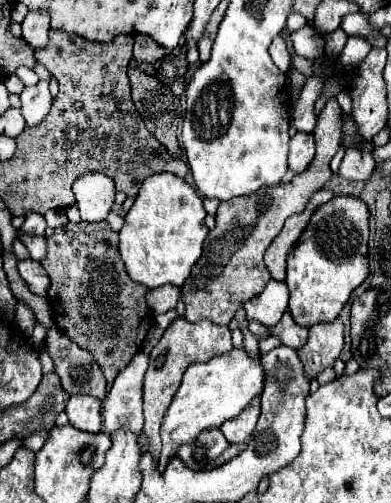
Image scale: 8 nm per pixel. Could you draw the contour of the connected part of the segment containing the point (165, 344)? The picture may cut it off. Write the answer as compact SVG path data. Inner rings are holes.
M177 318L175 322L169 324L169 328L165 330L165 334L161 336L161 340L155 344L155 348L151 350L149 358L149 368L145 372L145 380L143 380L143 414L145 414L145 426L143 432L149 440L149 452L155 460L155 466L159 462L159 452L161 452L161 436L159 436L159 428L163 424L163 416L181 384L183 372L187 370L189 364L193 362L207 362L217 354L225 354L233 348L231 344L231 330L229 326L219 326L213 324L209 320L201 320L201 322L187 322L185 318Z

